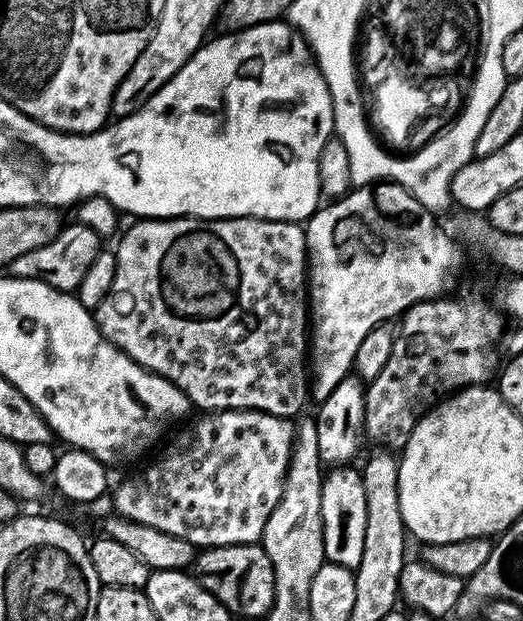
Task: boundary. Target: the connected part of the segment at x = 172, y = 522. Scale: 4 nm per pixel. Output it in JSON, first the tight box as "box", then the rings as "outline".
{"box":[113,409,295,547],"outline":[[[222,409],[209,411],[198,421],[190,420],[185,430],[166,447],[158,461],[153,461],[138,477],[125,481],[117,490],[114,488],[113,505],[116,516],[126,517],[135,523],[147,523],[147,527],[156,527],[159,531],[167,531],[167,535],[179,535],[179,539],[187,539],[192,545],[198,547],[212,547],[215,545],[251,545],[262,540],[267,519],[275,510],[284,491],[285,476],[288,473],[289,460],[292,455],[295,425],[288,417],[276,417],[260,413],[254,409]]]}

